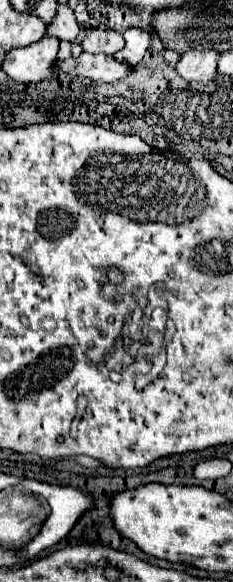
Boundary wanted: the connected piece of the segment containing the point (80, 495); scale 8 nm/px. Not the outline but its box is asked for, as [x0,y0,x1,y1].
[29,481,95,549]

